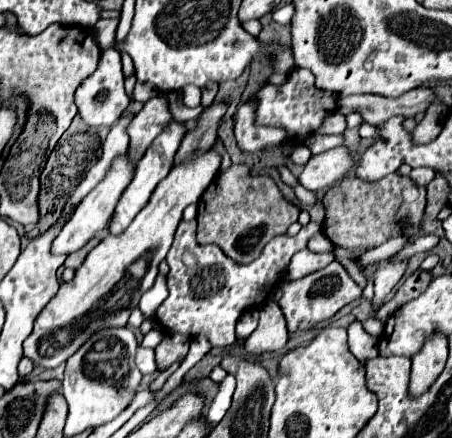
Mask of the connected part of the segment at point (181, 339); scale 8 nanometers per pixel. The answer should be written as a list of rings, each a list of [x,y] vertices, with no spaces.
[[[178,333],[166,335],[162,339],[162,343],[156,347],[158,367],[160,369],[168,369],[172,363],[184,359],[186,353],[188,353],[188,345],[190,345],[188,335],[178,335]]]

